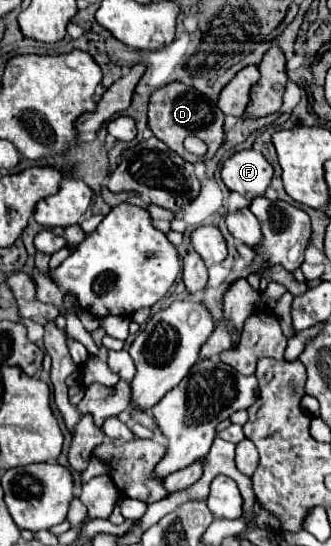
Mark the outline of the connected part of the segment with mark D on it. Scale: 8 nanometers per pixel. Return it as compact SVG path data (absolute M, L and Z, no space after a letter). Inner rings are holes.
M173 81L173 83L167 83L165 87L157 89L149 101L149 127L151 127L151 131L155 133L155 137L159 137L163 143L167 143L167 147L171 147L171 151L179 153L189 163L213 159L217 149L223 145L223 119L225 119L225 115L217 107L215 101L207 99L195 87L185 85L181 81ZM187 135L195 135L207 143L209 149L203 157L197 157L197 155L191 155L189 151L185 151L183 139Z

